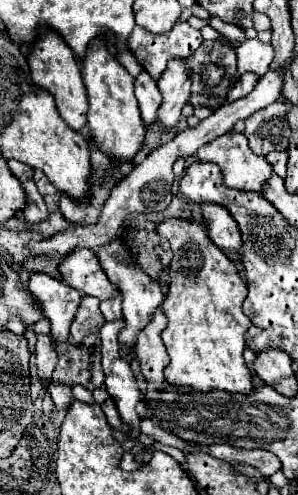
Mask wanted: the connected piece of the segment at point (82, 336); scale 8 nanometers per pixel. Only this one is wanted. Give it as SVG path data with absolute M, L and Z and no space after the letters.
M84 295L80 309L76 313L76 319L70 328L70 343L58 345L54 343L54 348L58 351L58 365L52 373L52 381L60 381L66 385L84 385L86 389L94 391L104 383L104 371L100 365L100 327L104 325L104 317L100 313L100 299Z

